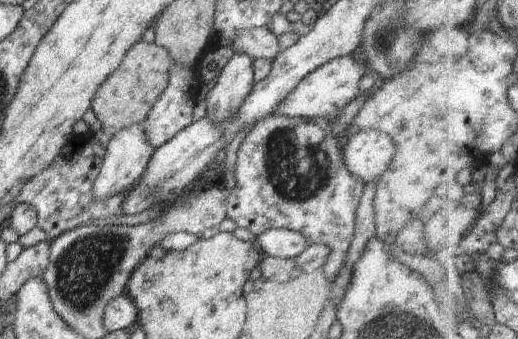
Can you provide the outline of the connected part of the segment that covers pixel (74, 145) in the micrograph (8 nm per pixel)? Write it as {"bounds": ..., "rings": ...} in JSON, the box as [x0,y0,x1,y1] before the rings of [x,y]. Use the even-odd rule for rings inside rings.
{"bounds":[16,130,129,240],"rings":[[[87,130],[69,140],[67,146],[62,148],[62,152],[50,164],[50,168],[30,178],[30,182],[22,186],[16,198],[16,205],[26,203],[36,209],[37,227],[44,230],[48,240],[73,228],[91,224],[96,219],[108,220],[113,216],[122,216],[122,203],[129,190],[116,196],[108,196],[100,202],[94,202],[92,198],[92,186],[100,172],[104,156],[104,146],[100,146],[100,141],[93,131]],[[90,135],[93,137],[90,138]]]}

